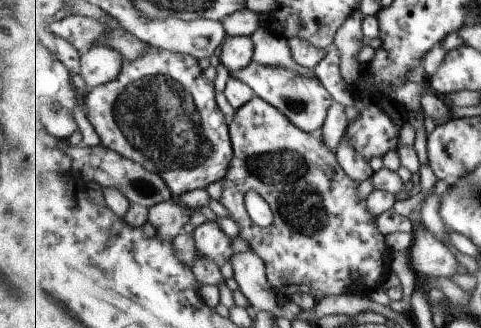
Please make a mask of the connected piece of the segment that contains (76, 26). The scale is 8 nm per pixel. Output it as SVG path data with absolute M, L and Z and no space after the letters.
M72 16L60 21L55 20L48 28L57 36L72 42L80 56L83 56L95 45L95 41L103 36L103 32L109 30L105 24L83 16Z

